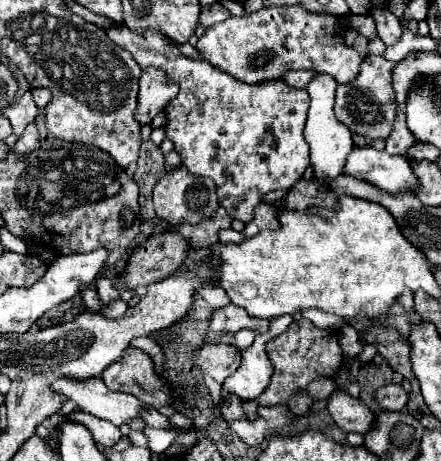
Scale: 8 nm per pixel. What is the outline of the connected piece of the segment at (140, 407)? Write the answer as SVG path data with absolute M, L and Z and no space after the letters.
M99 376L87 380L59 378L55 380L53 390L75 400L79 410L89 412L115 426L141 420L141 412L147 408L141 400L131 394L109 390Z

